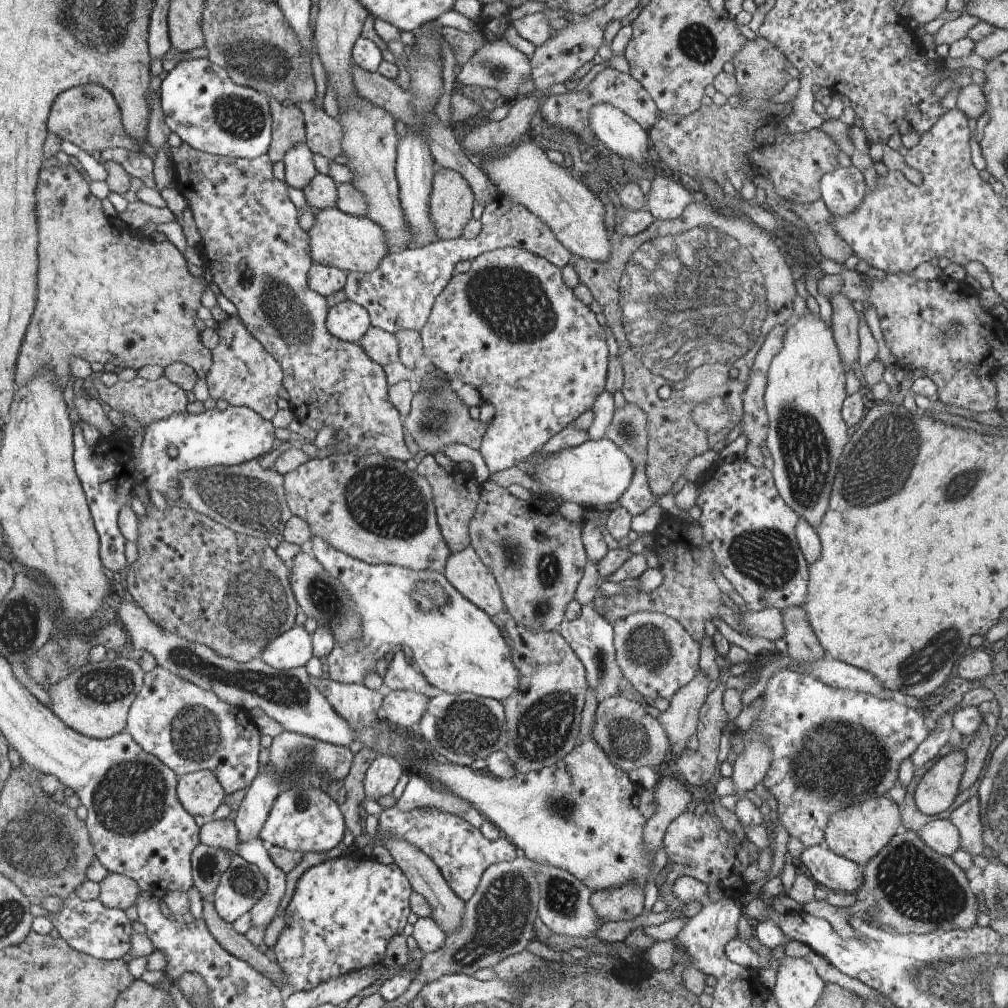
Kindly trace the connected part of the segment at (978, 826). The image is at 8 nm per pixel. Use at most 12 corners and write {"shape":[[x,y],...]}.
{"shape":[[971,797],[950,814],[960,849],[984,852],[979,798]]}

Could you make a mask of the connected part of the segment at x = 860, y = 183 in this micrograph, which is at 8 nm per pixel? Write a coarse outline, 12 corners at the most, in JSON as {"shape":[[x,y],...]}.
{"shape":[[854,166],[822,176],[820,199],[835,220],[853,214],[866,190]]}

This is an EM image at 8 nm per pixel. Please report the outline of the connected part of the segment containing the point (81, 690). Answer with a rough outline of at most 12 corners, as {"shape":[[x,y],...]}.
{"shape":[[108,655],[48,686],[49,708],[88,738],[126,729],[145,674]]}

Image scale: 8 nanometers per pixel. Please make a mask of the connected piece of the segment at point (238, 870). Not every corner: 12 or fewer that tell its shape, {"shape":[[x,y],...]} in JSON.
{"shape":[[234,852],[212,902],[226,923],[268,892],[260,869]]}

